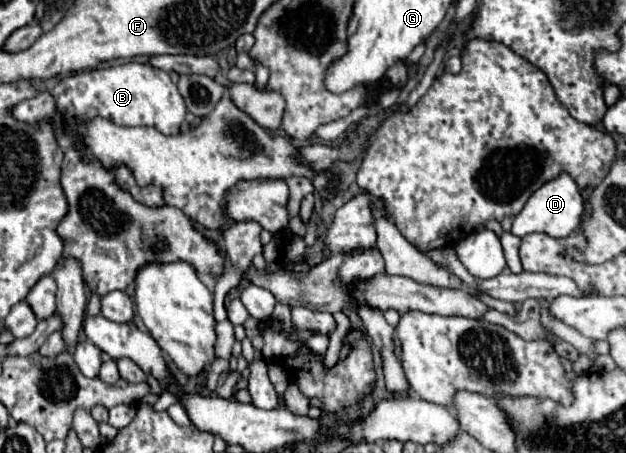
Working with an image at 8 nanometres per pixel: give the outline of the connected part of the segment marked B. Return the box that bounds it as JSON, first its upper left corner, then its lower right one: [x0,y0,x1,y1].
[51,63,187,135]

